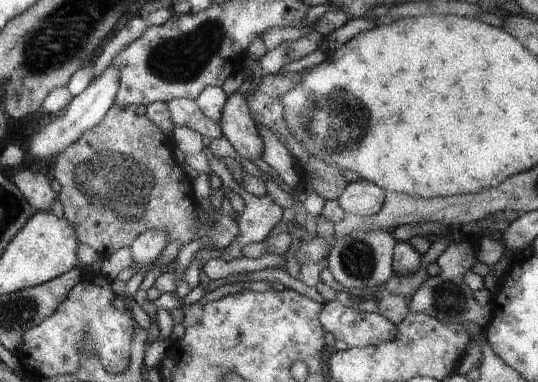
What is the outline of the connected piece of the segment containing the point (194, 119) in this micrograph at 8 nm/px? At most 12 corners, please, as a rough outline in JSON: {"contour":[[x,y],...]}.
{"contour":[[192,99],[167,102],[172,128],[186,126],[201,138],[219,138],[220,125]]}

